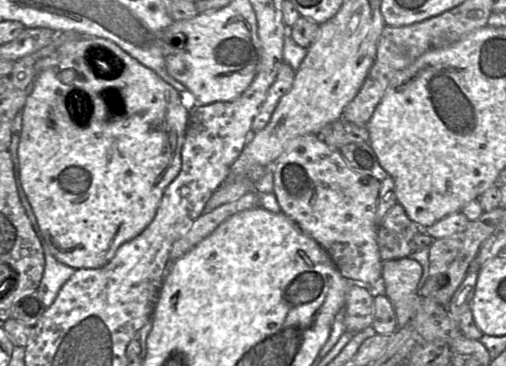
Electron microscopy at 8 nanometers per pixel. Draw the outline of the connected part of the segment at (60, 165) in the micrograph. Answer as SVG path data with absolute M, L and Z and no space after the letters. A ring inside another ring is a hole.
M84 37L76 43L69 43L61 49L61 61L43 71L36 79L34 88L26 100L22 110L22 131L18 146L18 159L20 167L20 180L32 207L38 226L49 246L52 255L59 262L74 269L99 268L106 265L125 242L141 234L154 219L161 199L168 185L178 176L181 170L181 150L187 130L189 111L182 104L180 93L166 83L154 71L145 67L135 58L126 53L114 42L100 37ZM72 86L100 86L101 98L104 98L103 118L95 115L92 120L86 121L83 117L83 101L79 105L79 121L74 123L71 119L63 119L62 112L69 98L72 97Z

